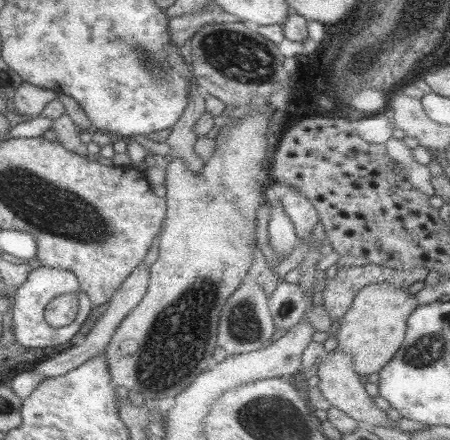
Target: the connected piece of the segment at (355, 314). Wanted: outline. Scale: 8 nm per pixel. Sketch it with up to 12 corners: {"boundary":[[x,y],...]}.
{"boundary":[[361,288],[335,325],[357,374],[378,373],[405,340],[415,294]]}

